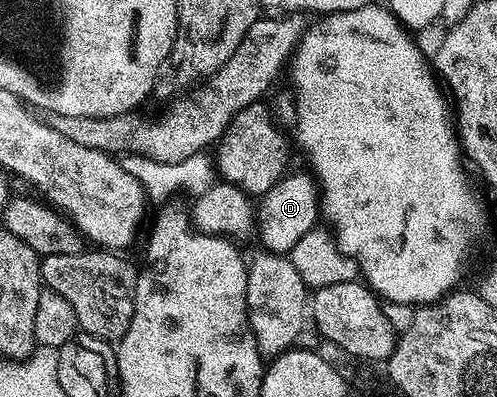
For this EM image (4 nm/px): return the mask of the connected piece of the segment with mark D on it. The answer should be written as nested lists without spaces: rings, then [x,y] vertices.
[[[287,172],[256,201],[256,231],[267,254],[288,255],[319,224],[320,195],[309,172]]]

